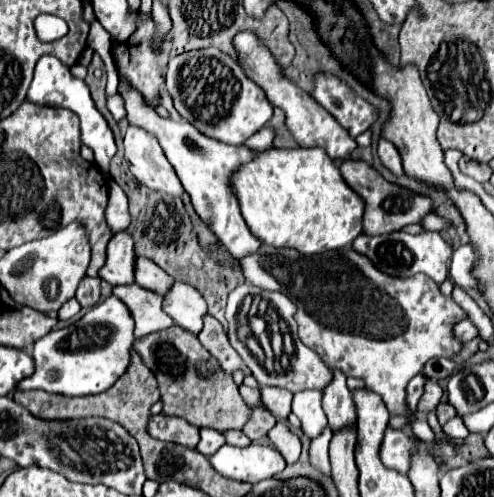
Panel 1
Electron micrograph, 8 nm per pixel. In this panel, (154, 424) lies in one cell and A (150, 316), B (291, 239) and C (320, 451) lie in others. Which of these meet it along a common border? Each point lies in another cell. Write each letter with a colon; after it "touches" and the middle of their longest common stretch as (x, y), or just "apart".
A: apart
B: apart
C: apart

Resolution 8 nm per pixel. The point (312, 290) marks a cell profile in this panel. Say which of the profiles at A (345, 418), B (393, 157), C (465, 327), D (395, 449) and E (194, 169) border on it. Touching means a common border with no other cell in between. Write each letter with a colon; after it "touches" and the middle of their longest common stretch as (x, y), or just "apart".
A: touches (340, 371)
B: apart
C: touches (452, 333)
D: touches (407, 434)
E: touches (252, 253)

